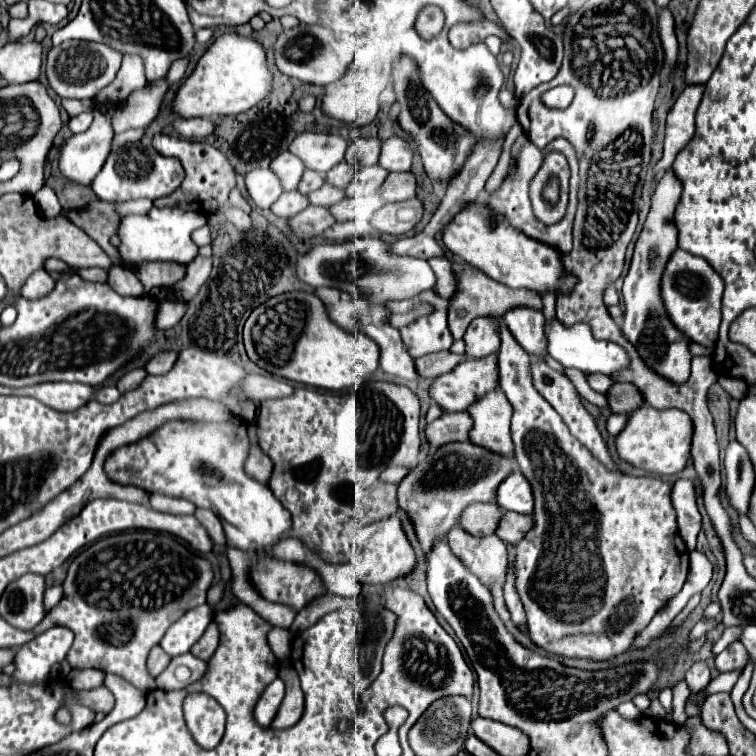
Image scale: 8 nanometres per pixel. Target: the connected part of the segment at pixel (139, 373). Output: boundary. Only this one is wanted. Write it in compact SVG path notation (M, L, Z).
M129 370L129 372L125 372L119 380L117 380L117 388L119 388L119 392L127 392L127 390L131 390L131 388L137 388L139 386L139 382L143 380L147 376L147 372L145 370Z

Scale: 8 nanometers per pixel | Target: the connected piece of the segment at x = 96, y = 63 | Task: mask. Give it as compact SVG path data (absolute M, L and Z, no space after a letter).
M69 40L59 46L53 46L47 52L47 62L45 62L47 82L61 98L95 98L97 92L115 78L121 66L121 58L123 58L121 52L109 48L107 44Z

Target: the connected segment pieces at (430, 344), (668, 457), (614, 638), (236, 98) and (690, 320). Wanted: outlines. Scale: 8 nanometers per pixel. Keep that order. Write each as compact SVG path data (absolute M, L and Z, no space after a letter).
M423 292L415 300L403 300L403 302L391 302L389 312L411 312L417 304L431 304L433 312L427 316L419 316L409 326L401 328L401 338L407 348L407 352L413 358L441 352L451 348L453 336L447 328L447 306L449 302L439 298L437 292Z
M641 406L629 414L625 428L615 438L615 448L621 460L629 462L635 468L641 468L651 474L671 476L685 468L689 450L691 450L693 424L685 412L677 410L655 410Z
M503 316L497 318L499 322L499 338L501 338L501 348L499 348L499 378L501 378L501 390L505 392L505 396L509 398L509 402L513 404L513 422L511 422L511 434L515 434L513 444L515 444L515 460L523 472L523 476L529 480L531 488L533 488L533 498L535 498L535 506L533 506L533 528L525 534L523 540L517 542L515 546L515 560L513 560L513 572L515 572L515 588L517 594L525 606L527 612L527 626L529 626L529 636L535 642L535 646L543 648L549 654L557 654L563 658L587 658L587 660L607 660L613 656L623 654L625 650L629 650L631 642L635 640L635 636L651 622L651 618L663 608L667 606L667 602L679 594L679 590L685 584L687 572L689 572L689 550L685 548L685 542L679 536L677 530L677 520L675 520L675 510L671 504L671 484L663 482L661 478L655 476L627 476L627 474L619 474L619 472L609 472L601 462L597 462L591 452L575 438L571 436L569 428L565 428L565 422L561 420L561 416L557 416L557 412L553 412L553 408L547 404L547 400L533 388L531 382L531 356L517 344L517 340L513 338L513 334L509 332L509 328L505 328L505 320Z
M223 34L207 48L207 52L199 58L193 74L179 86L179 90L171 102L171 110L175 114L179 114L181 118L229 116L229 114L249 110L253 104L257 104L265 96L269 96L269 92L271 92L271 72L265 64L265 52L263 52L261 44L257 44L251 38L241 38L235 34Z
M677 248L661 276L661 296L675 328L679 328L691 342L697 342L705 348L715 346L721 324L723 278L709 266L707 260Z

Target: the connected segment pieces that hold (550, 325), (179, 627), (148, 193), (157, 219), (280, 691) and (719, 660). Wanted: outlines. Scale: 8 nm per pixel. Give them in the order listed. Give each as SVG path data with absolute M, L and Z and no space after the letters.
M557 318L547 320L547 354L551 354L559 364L563 364L565 368L577 368L585 374L593 374L593 372L601 372L601 374L611 374L613 370L621 370L629 364L627 352L613 344L613 342L601 342L595 340L591 334L589 324L573 324L573 326L563 326Z
M201 604L185 612L163 636L161 648L169 656L179 656L191 650L191 646L203 636L205 628L211 622L211 608L209 604Z
M129 142L129 144L117 148L115 152L109 154L105 166L101 168L101 172L93 180L93 190L105 202L127 202L127 200L137 200L137 198L155 200L155 198L169 196L171 192L175 192L175 188L181 186L183 178L185 178L185 170L177 158L165 158L153 146L145 146L143 142Z
M151 208L147 214L127 214L121 218L117 236L121 240L117 252L123 266L139 266L141 262L171 260L179 264L189 264L197 256L197 244L191 240L191 232L207 224L205 214L187 212L179 208Z
M281 678L273 680L265 692L261 694L257 706L255 706L255 720L261 724L261 726L271 726L277 710L279 710L279 704L285 696L285 684Z
M739 641L733 642L719 656L715 656L715 668L717 668L717 672L741 670L749 662L751 662L750 657L743 644Z

